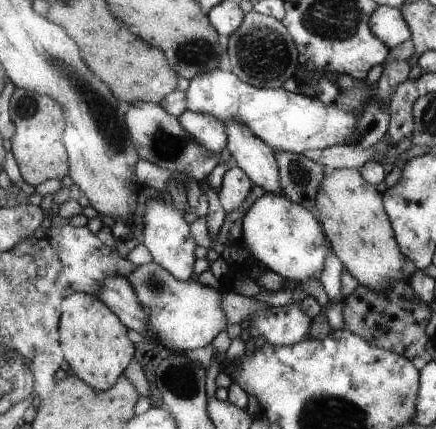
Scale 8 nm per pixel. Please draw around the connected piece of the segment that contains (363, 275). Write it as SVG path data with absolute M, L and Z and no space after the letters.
M350 168L334 169L324 174L318 188L315 207L319 222L333 253L359 284L370 290L384 290L396 280L410 282L410 274L402 270L406 255L395 238L391 220L384 210L383 194L363 177L362 172Z

